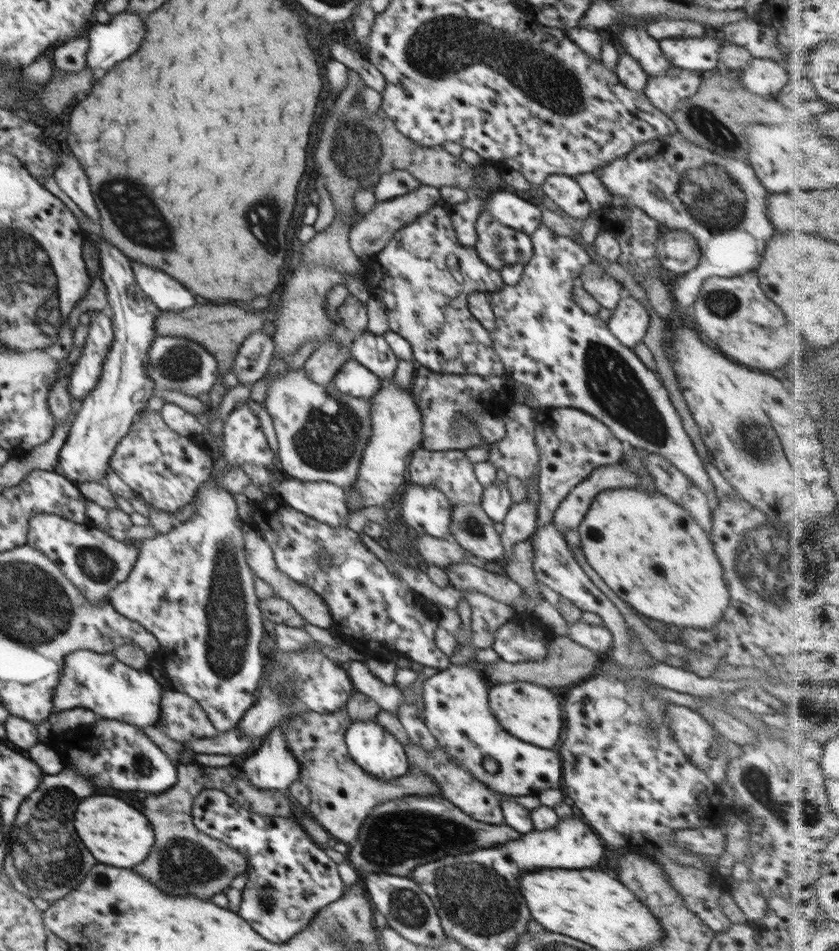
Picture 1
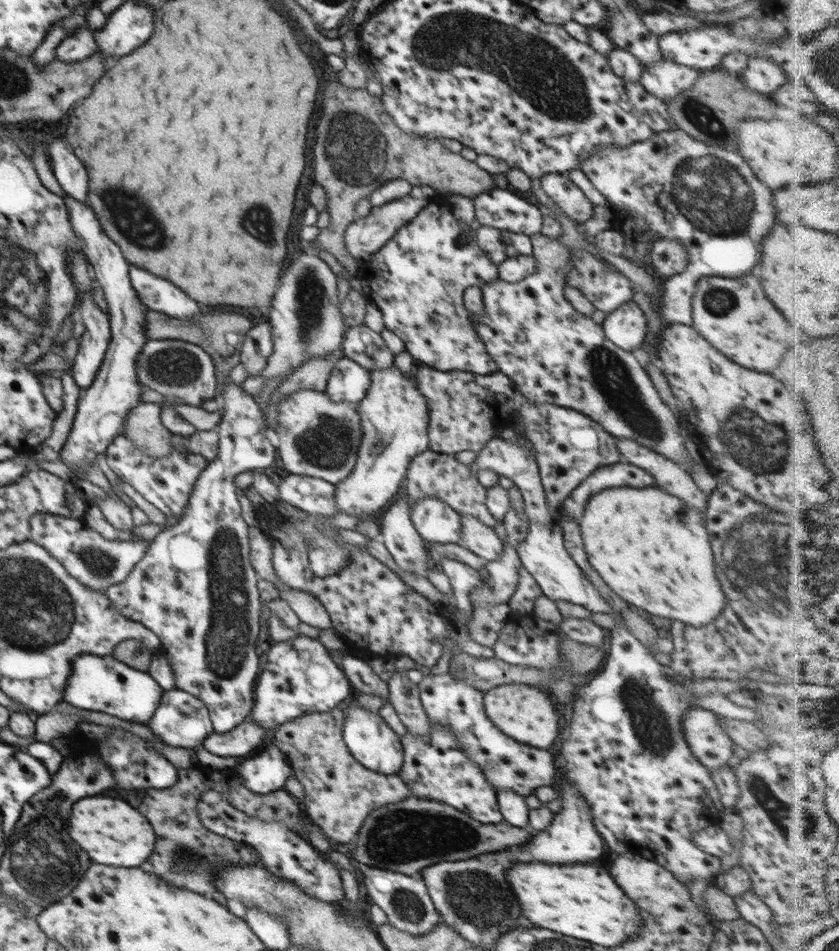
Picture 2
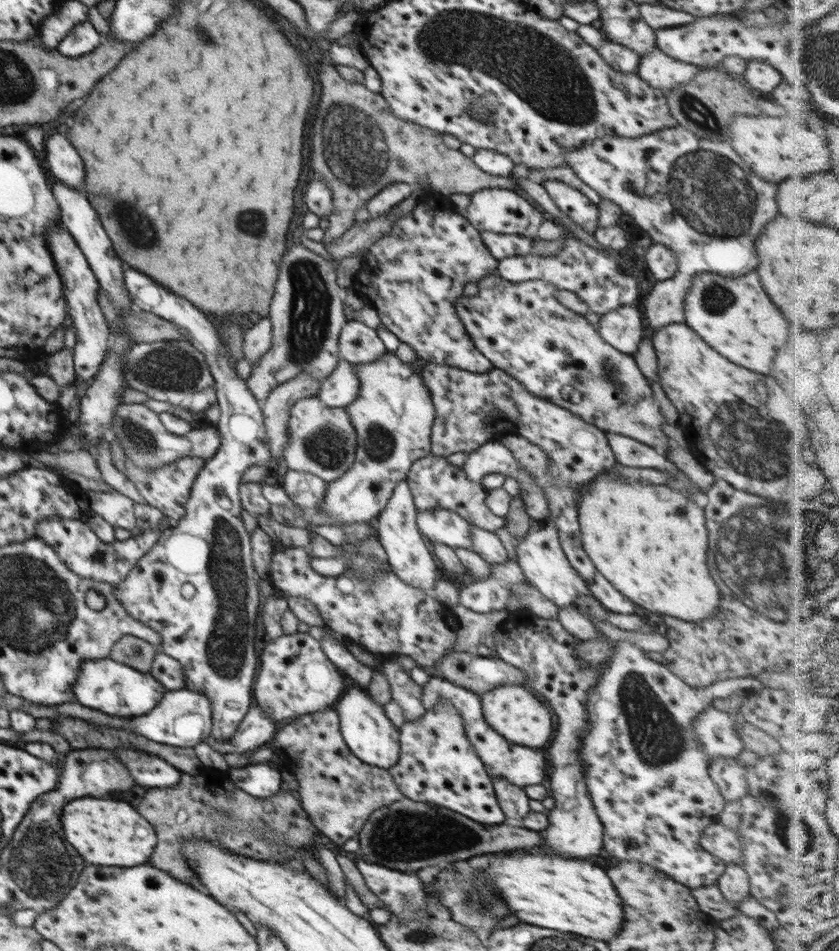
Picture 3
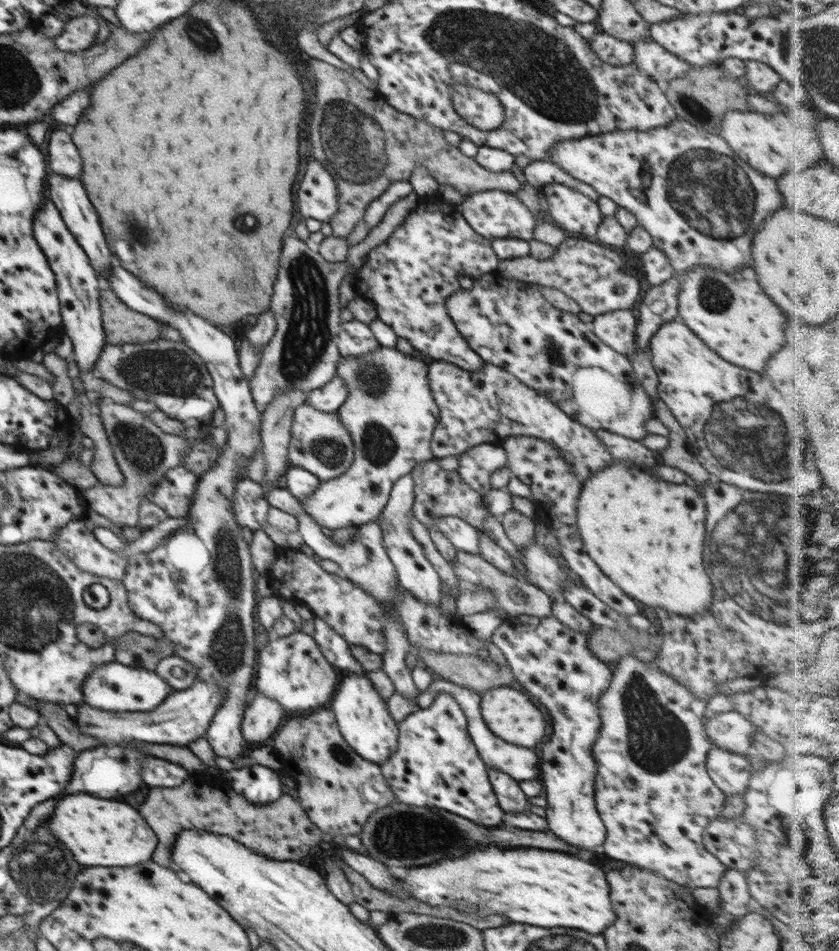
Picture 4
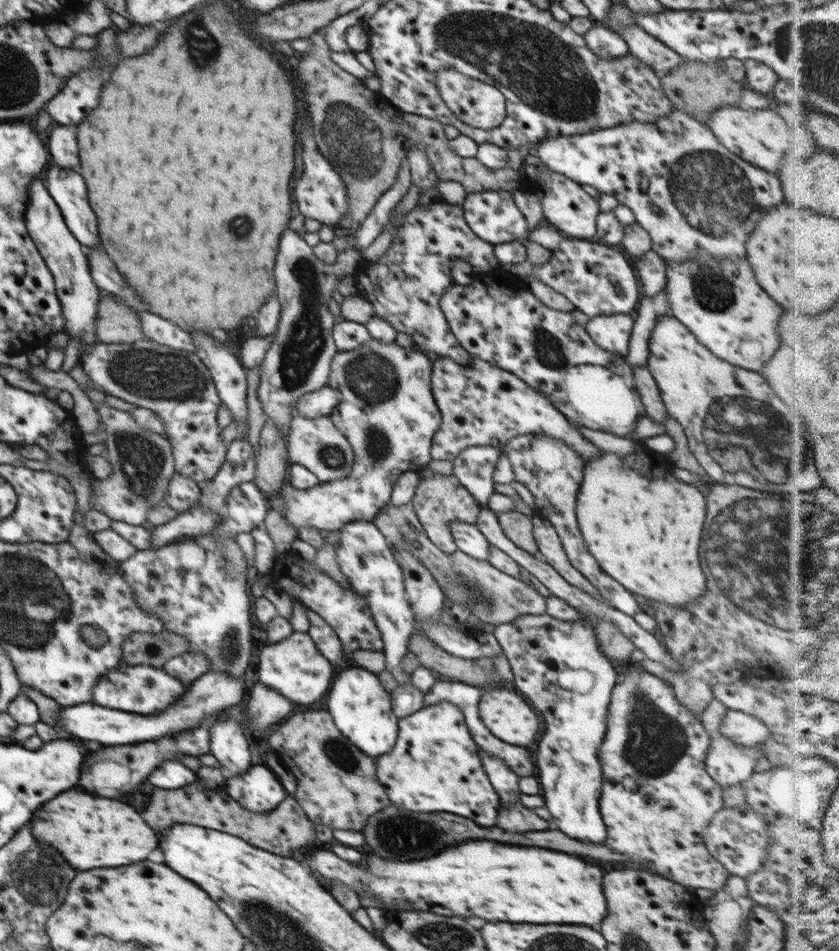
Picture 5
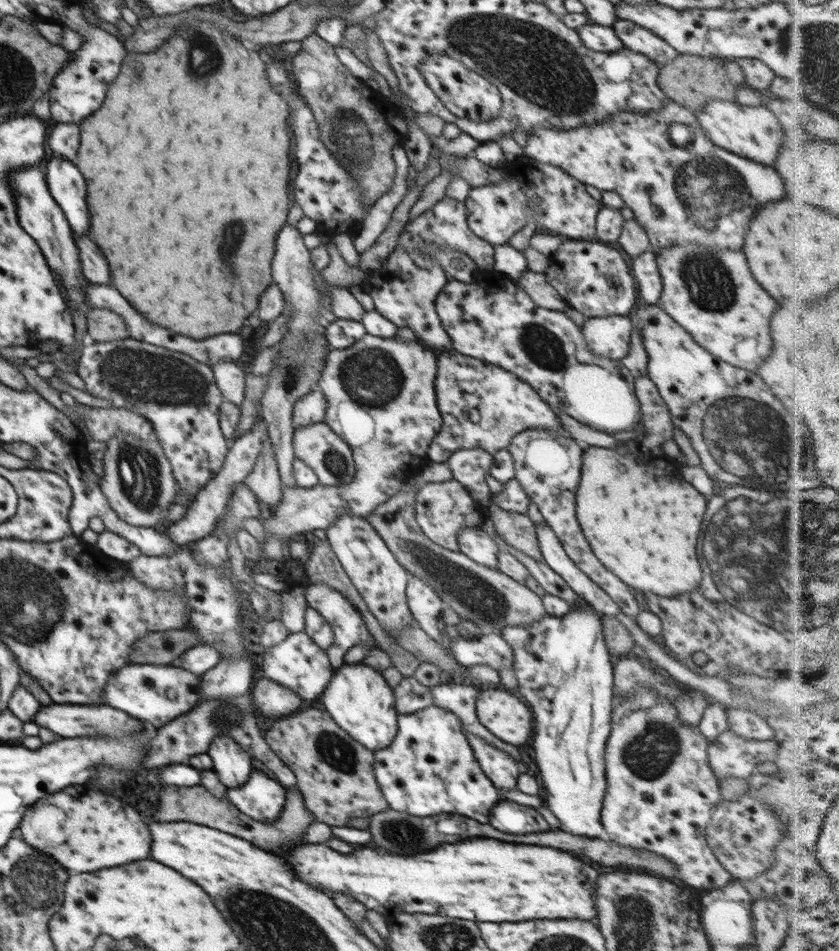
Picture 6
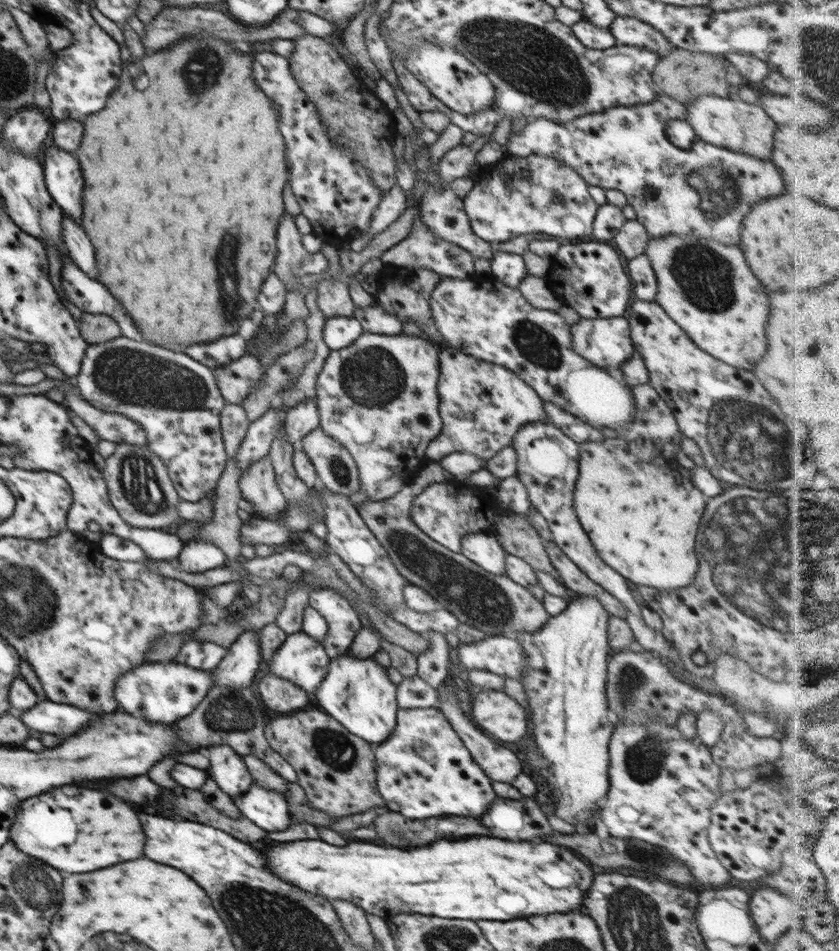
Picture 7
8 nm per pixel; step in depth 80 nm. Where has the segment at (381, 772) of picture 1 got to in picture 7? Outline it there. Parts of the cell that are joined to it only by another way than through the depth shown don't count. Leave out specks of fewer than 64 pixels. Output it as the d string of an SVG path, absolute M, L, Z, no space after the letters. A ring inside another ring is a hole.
M345 652L339 658L330 660L328 674L314 693L326 714L372 746L384 742L396 728L399 709L397 685L389 679L386 668L380 666L373 655L354 658Z

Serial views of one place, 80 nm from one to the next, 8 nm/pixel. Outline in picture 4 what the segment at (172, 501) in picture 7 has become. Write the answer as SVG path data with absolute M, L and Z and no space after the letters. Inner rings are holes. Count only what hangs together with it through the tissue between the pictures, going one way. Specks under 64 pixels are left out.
M101 395L94 401L99 404L101 421L110 439L115 461L124 473L125 485L116 488L102 486L104 494L81 494L81 497L88 509L117 527L138 527L140 505L148 502L146 494L156 490L166 471L173 469L191 446L184 437L164 432L145 412L134 410L130 405L116 403Z

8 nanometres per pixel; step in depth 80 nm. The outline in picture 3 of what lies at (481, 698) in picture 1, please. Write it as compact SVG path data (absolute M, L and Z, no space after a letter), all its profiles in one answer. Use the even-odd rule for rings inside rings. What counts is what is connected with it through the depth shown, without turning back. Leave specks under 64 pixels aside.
M433 673L428 682L421 687L421 703L426 710L432 710L443 698L458 711L463 718L466 736L491 778L505 778L522 789L532 784L546 784L547 758L544 758L544 752L534 750L534 747L526 748L514 744L498 734L484 718L481 695L466 687L458 686L436 673Z

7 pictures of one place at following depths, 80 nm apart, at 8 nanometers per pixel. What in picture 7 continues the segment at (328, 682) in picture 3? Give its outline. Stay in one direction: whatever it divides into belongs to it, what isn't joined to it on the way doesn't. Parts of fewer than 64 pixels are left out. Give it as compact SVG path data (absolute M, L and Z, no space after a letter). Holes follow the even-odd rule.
M298 632L285 638L266 669L267 674L285 678L312 694L327 676L330 660L323 643Z

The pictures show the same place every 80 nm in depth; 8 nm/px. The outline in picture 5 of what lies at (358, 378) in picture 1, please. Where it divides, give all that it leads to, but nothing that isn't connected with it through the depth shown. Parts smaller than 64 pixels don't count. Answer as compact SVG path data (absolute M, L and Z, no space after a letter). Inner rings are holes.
M330 385L307 392L297 398L294 413L306 418L318 418L319 416L330 415L339 406L339 402L341 401L339 394L341 392Z

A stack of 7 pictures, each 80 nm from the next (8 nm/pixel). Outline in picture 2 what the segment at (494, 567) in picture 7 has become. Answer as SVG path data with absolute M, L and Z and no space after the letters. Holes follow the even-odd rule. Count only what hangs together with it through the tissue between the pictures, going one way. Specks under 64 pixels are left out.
M438 498L410 501L410 517L420 536L430 543L462 545L462 519Z

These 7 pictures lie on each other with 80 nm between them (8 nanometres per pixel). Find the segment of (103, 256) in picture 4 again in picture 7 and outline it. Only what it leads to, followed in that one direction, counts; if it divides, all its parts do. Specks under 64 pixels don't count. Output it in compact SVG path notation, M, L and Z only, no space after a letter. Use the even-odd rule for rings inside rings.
M54 146L44 148L45 183L56 204L76 224L82 222L84 178L78 162L68 152Z

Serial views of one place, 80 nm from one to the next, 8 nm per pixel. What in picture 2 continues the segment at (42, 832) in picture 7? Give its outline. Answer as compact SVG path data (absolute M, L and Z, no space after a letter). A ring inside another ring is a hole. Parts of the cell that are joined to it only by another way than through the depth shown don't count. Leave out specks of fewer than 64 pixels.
M94 796L94 798L82 798L74 804L72 816L70 816L70 836L82 846L82 850L88 852L88 856L98 864L108 866L140 866L154 850L156 836L148 820L142 814L138 814L136 808L126 804L124 800Z

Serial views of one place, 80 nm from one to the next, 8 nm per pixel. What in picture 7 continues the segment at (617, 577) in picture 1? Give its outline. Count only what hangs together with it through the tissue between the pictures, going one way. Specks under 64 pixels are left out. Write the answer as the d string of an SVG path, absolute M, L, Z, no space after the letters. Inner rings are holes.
M649 382L633 386L633 398L635 417L625 430L618 430L617 438L579 444L574 510L596 553L610 568L616 568L618 574L636 585L651 586L656 590L676 590L688 586L699 569L694 548L706 500L704 494L690 482L689 471L675 457L683 434L677 425L674 410Z

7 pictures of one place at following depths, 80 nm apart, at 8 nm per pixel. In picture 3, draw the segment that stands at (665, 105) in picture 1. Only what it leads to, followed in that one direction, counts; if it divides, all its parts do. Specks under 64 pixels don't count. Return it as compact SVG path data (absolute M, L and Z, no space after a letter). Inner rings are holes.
M657 47L640 58L637 70L640 79L652 88L659 88L665 95L673 88L690 83L700 72L695 65L670 58Z

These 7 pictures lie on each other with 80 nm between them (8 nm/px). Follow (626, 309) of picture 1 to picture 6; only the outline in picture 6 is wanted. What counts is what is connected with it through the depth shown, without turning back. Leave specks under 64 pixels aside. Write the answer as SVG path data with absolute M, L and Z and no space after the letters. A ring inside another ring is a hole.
M625 316L586 318L581 326L588 348L615 361L628 354L633 329L631 318Z

